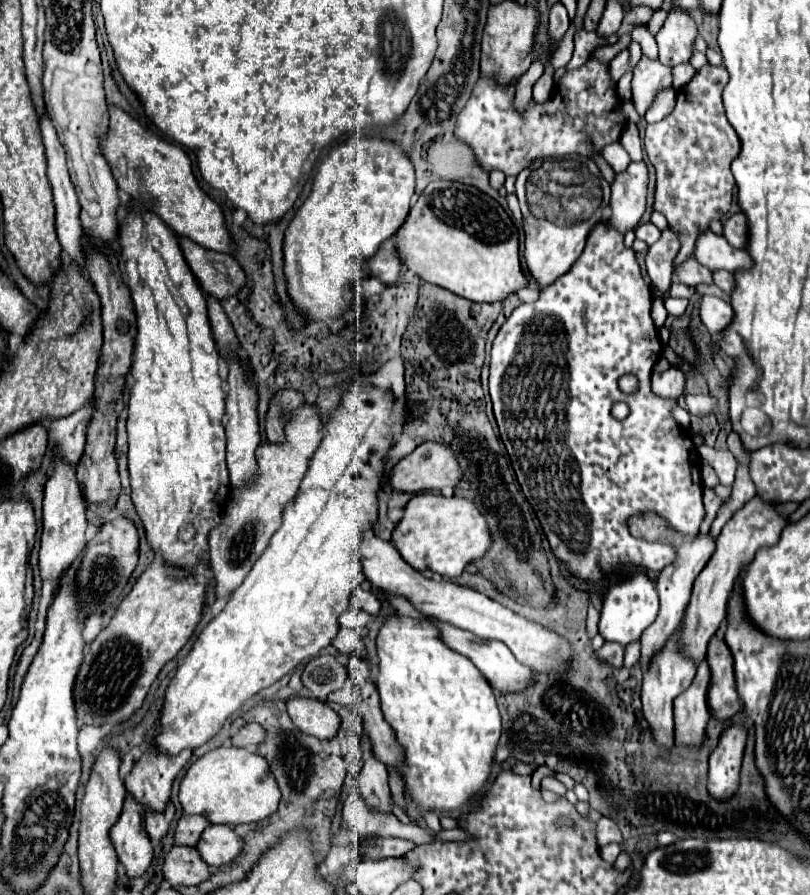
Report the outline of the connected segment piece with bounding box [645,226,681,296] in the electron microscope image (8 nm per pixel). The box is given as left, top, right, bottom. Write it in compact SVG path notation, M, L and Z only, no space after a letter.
M667 226L661 232L661 238L653 246L649 246L649 250L647 250L645 266L647 266L647 272L649 272L653 286L659 290L661 296L671 286L673 260L675 260L679 248L681 248L681 242L677 240L677 232L671 226Z

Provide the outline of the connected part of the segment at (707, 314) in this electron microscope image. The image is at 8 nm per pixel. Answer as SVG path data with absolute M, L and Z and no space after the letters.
M701 296L701 306L699 306L701 322L707 326L707 330L717 336L721 330L729 326L729 320L733 318L733 308L729 302L717 296Z

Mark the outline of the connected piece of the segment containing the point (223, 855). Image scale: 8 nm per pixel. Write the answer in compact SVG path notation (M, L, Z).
M211 824L205 828L197 844L197 850L211 868L219 868L223 864L233 862L233 858L241 854L243 846L245 846L245 840L231 826Z

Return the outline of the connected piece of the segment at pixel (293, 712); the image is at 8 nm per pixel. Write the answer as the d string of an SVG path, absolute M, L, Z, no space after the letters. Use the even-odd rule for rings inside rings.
M291 698L287 700L287 712L293 724L309 736L329 740L337 734L341 720L339 716L323 702L313 698Z

